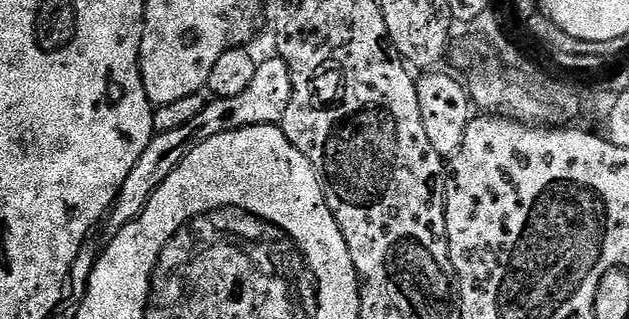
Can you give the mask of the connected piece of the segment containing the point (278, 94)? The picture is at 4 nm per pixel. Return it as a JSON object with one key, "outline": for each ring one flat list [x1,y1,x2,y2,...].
{"outline":[[278,55,261,60,255,70,255,75,246,90,237,96,212,99,206,103,202,113,178,130,156,133,139,162,127,176,126,182,121,187,113,204,106,215,103,229,106,235,112,236,118,233,125,225,139,216,146,208,151,194,174,172,176,166,191,148,196,148,209,138,218,137,225,132,233,132,239,128,249,128,252,125,278,125,283,114,287,112,287,105,291,98,291,74,290,68]]}

